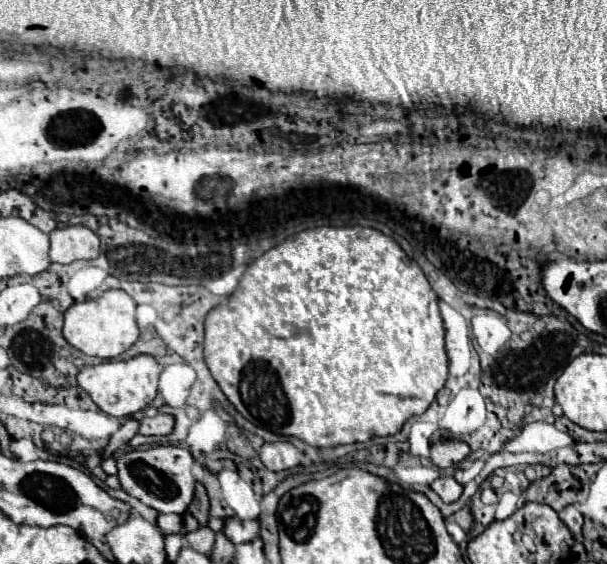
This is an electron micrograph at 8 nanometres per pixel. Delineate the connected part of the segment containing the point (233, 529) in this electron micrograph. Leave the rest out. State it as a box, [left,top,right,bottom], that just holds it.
[223,517,259,545]

